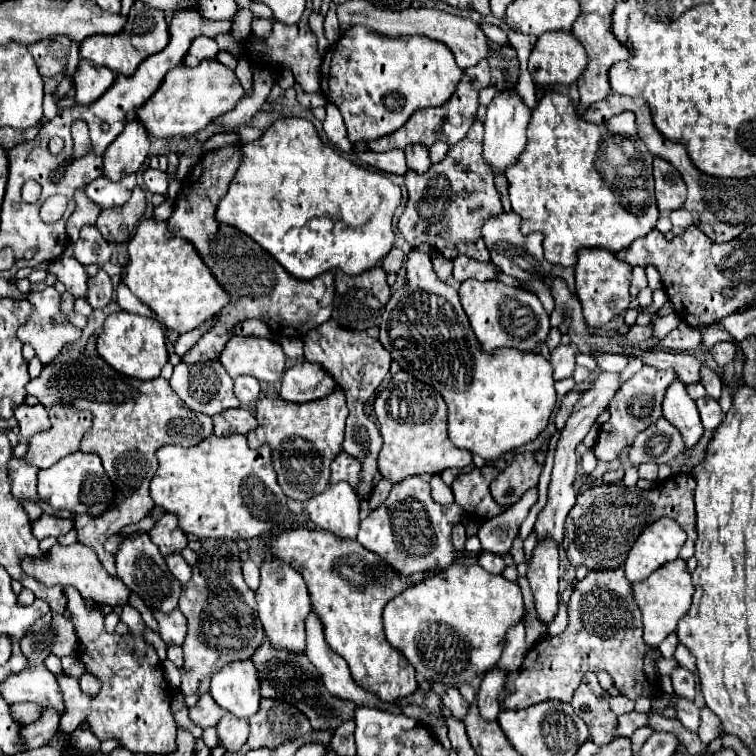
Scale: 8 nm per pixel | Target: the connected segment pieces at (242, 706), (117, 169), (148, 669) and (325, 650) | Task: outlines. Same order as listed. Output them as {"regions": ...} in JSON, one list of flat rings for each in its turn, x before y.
{"regions":[[[236,661,214,673,210,681,214,701,240,719,248,719,258,711,260,677,252,661]],[[130,121,104,153,104,177,120,181,122,177,136,173,144,165,148,149,150,137,144,125,138,121]],[[66,587,64,595,68,597,68,611,72,615,72,623,80,641,82,663,92,675,102,681,102,689,96,697,88,699,88,707,66,707,60,729,64,733,72,733,86,717,90,723,90,731,100,741,116,739,128,751,146,755,168,755,176,751,176,723,170,713,170,687,164,679,154,647,144,643,142,631,146,625,140,613,134,607,124,607,120,619,130,627,130,633,106,633,102,613,86,609,76,589]],[[310,613,310,617,306,619,306,625,308,625,306,655,314,663,314,667,318,669,318,673,330,693,334,693,336,697,342,697,346,701,352,701,358,707,366,705,366,707,382,709,388,713,398,713,398,715,402,713,396,703,386,703,386,701,378,699,374,693,362,689,350,677,350,669,346,669,346,661,342,661,342,657,338,657,326,645,324,637,322,637,322,623,314,617,314,613]]]}

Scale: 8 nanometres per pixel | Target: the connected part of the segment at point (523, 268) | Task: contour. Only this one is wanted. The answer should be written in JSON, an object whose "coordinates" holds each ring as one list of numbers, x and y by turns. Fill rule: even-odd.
{"coordinates":[[498,213,498,215,490,215,484,225,482,225,482,237,484,243,490,251,490,257,494,261,494,265,504,271,506,275,512,275,518,281,528,281,530,277,542,277,544,281,550,281,554,275,548,271,552,269,552,265,544,259,544,251,542,251,542,233,532,233,532,235,522,235,520,233,520,217,510,213]]}

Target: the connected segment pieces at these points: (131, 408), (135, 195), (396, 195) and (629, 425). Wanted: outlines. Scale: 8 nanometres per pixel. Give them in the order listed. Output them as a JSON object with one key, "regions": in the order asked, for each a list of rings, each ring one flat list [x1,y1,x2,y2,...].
{"regions":[[[64,349,48,367,42,369,38,379,32,379,26,385,26,391,28,395,38,397,46,409,58,401,66,401,76,409,88,409,94,415,94,425,82,439,80,451,96,453,102,459,104,471,116,487,116,499,100,517,76,517,74,527,78,531,78,543,90,545,98,555,104,553,102,543,110,535,116,535,130,523,138,523,152,511,154,501,150,497,150,481,158,469,156,451,164,445,194,447,212,435,212,417,194,413,182,405,166,379,132,379,116,373,100,357,84,357,82,351,72,353,72,349]],[[140,187,132,189,132,197,126,205,104,209,96,221,102,237,108,243,124,243,134,235,140,217,146,211,146,197]],[[306,119,276,121,260,139,242,145,244,159,234,175,228,193,220,199,216,217,236,225,242,233,262,245,290,275,314,279,326,271,340,269,346,275,360,275,376,267,394,245,392,217,402,193,386,175,354,165,330,145,322,143,314,125]],[[642,367,640,373,636,373,630,381,622,383,618,393,614,395,614,399,608,405,610,419,600,427,600,435,594,445,596,457,602,461,618,459,620,451,624,447,628,447,640,431,644,431,648,425,652,425,656,419,660,419,664,393,670,387,670,383,676,379,678,379,678,375,674,371,658,371,654,367]]]}

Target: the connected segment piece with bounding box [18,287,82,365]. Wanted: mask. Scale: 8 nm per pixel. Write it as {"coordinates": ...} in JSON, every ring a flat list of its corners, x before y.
{"coordinates":[[54,287,28,293,32,303,30,319,18,329,18,339,34,347,42,365,48,365,64,345,82,337,82,329,74,325,54,325,54,317,60,313,60,293]]}

